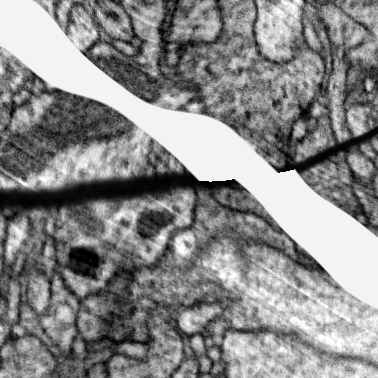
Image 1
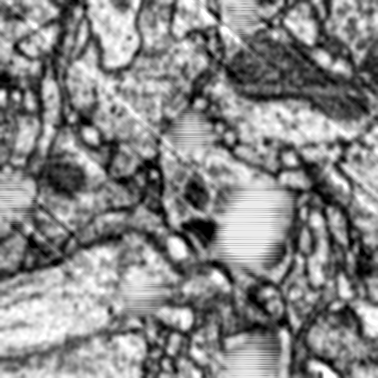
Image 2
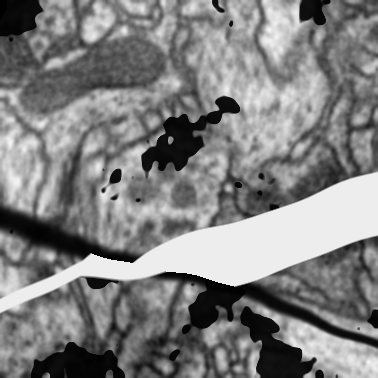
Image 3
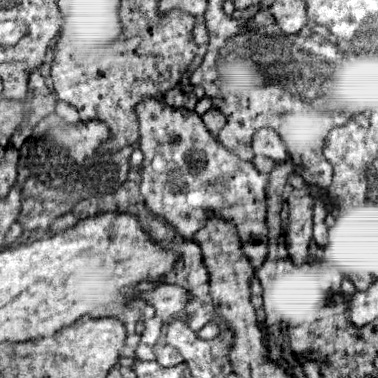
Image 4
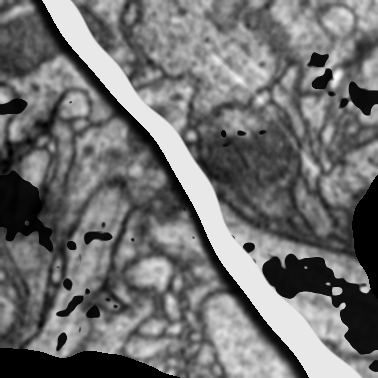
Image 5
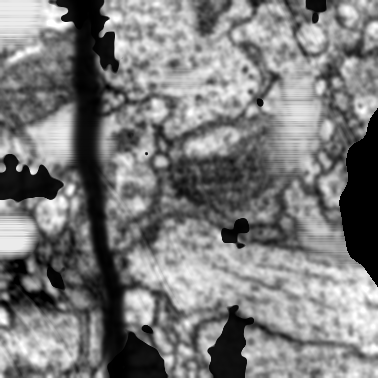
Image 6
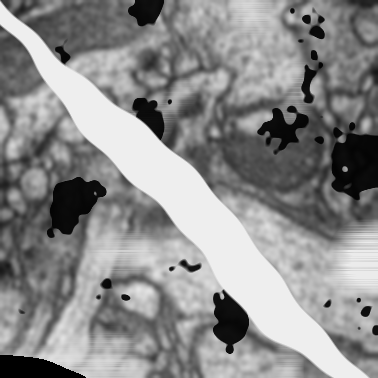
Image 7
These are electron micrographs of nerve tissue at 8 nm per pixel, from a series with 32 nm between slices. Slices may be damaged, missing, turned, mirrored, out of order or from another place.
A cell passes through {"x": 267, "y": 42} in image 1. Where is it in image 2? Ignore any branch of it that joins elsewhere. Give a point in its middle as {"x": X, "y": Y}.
{"x": 111, "y": 8}

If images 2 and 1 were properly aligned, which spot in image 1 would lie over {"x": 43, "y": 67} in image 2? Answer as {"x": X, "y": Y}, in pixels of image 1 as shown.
{"x": 344, "y": 56}

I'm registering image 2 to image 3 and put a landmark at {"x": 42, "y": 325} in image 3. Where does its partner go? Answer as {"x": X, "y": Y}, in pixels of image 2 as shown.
{"x": 349, "y": 345}

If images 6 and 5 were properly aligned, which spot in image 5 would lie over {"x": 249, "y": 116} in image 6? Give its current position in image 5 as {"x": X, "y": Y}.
{"x": 260, "y": 102}

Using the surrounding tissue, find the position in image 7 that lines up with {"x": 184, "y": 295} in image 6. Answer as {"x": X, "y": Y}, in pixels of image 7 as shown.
{"x": 190, "y": 297}

